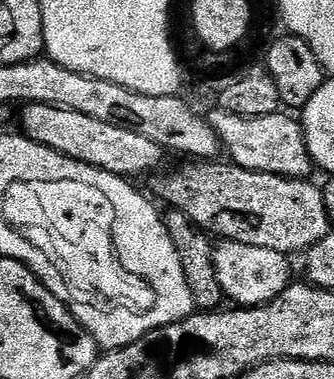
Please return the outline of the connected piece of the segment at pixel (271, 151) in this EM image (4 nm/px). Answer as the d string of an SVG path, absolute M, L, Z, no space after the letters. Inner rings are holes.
M216 110L216 113L210 116L210 123L216 131L223 151L232 155L229 156L231 163L246 170L303 180L313 175L311 172L314 172L314 165L304 141L301 121L292 116L295 115L281 110L274 114L266 114L262 118L242 118L238 114Z

